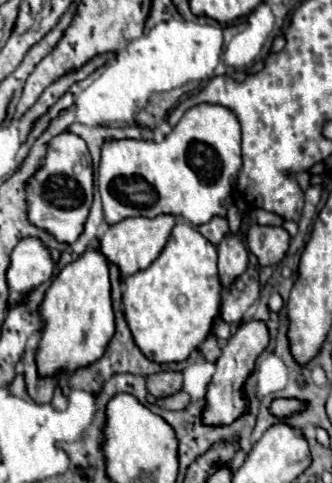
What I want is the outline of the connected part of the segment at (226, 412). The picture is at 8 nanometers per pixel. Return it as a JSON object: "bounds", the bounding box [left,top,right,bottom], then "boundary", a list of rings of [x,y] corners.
{"bounds":[202,321,270,425],"boundary":[[[248,321],[248,323],[240,323],[238,329],[230,335],[230,339],[222,345],[222,353],[216,361],[216,373],[212,375],[206,391],[206,409],[202,415],[204,423],[228,425],[248,409],[248,401],[242,397],[242,385],[246,377],[252,373],[256,357],[268,347],[268,341],[270,341],[270,333],[266,321]]]}

